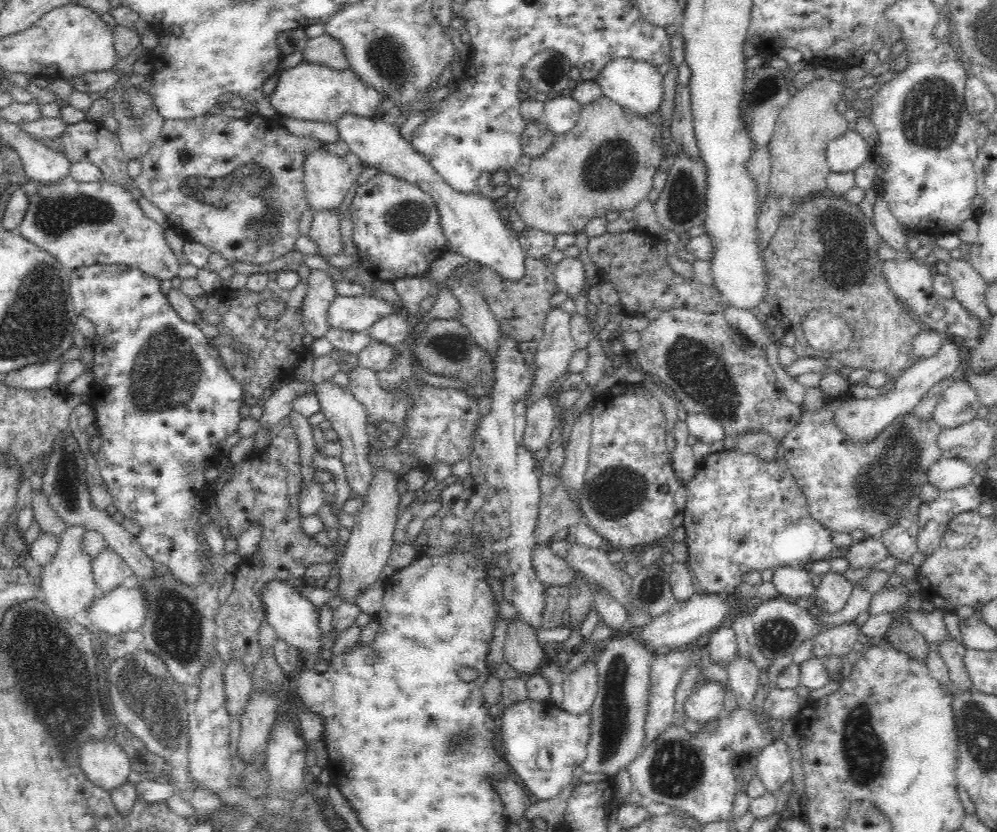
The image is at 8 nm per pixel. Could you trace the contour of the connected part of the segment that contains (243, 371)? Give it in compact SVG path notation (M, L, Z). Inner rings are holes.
M305 263L291 264L288 271L296 272L299 280L291 289L283 289L276 282L278 271L269 272L269 283L263 291L254 293L247 288L230 289L223 287L207 293L207 306L201 316L206 324L217 329L218 335L210 338L209 344L218 349L222 365L226 368L243 390L246 404L260 405L264 390L270 389L272 382L292 377L296 362L304 360L310 351L302 344L306 333L303 326L302 306L307 291L307 278L310 268ZM272 301L273 306L281 308L284 313L276 319L260 315L258 306L262 302Z

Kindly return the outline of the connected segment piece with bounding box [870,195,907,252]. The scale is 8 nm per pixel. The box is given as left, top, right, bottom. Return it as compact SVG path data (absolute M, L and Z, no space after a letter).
M880 195L876 198L870 217L874 228L894 250L906 252L906 230L892 214L888 203Z

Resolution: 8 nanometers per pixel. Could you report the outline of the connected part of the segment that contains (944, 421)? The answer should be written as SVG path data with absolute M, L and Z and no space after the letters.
M957 376L938 399L932 417L943 429L956 428L976 419L981 406L977 393Z

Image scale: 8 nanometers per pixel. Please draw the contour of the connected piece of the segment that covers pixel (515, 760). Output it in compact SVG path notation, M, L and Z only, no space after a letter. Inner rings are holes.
M548 699L525 701L501 710L497 719L497 746L511 773L522 781L537 802L550 801L572 783L572 770L586 758L586 744L590 738L590 713L570 714L560 706L554 706Z

